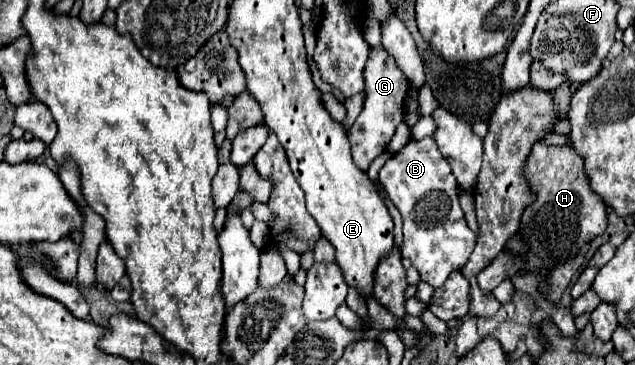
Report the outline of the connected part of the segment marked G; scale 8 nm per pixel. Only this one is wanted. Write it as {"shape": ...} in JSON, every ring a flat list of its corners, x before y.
{"shape":[[382,46,372,48,368,64,364,66,364,106,352,130,348,132,348,140,352,144,352,158,360,170,366,172,370,162,386,150,390,138,396,132,396,126,404,120,404,98,408,94,408,88,408,78,398,68,394,58]]}

